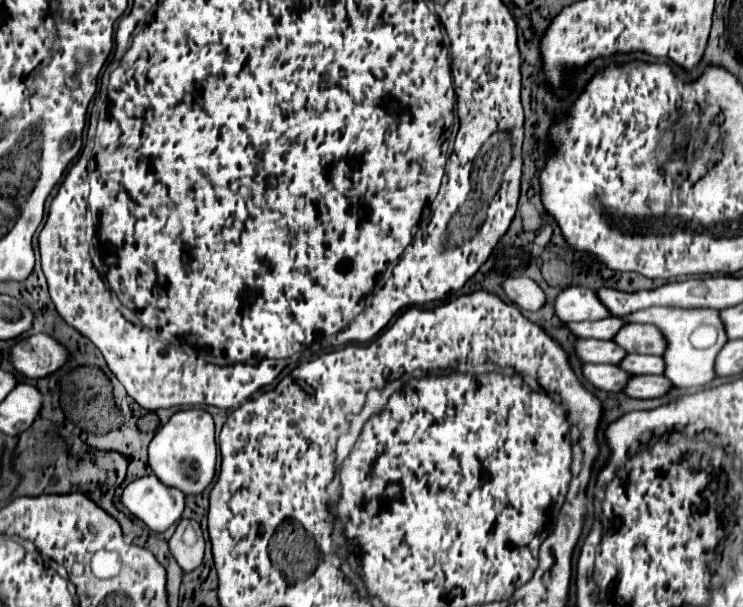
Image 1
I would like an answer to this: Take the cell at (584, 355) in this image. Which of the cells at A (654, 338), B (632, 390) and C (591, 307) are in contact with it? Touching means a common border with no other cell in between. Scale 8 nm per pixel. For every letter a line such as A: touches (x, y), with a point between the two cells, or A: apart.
A: touches (618, 346)
B: apart
C: apart

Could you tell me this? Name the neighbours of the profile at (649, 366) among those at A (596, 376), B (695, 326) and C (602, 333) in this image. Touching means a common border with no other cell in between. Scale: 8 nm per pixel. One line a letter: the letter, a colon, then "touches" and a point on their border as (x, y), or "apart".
A: touches (622, 370)
B: touches (663, 364)
C: apart

